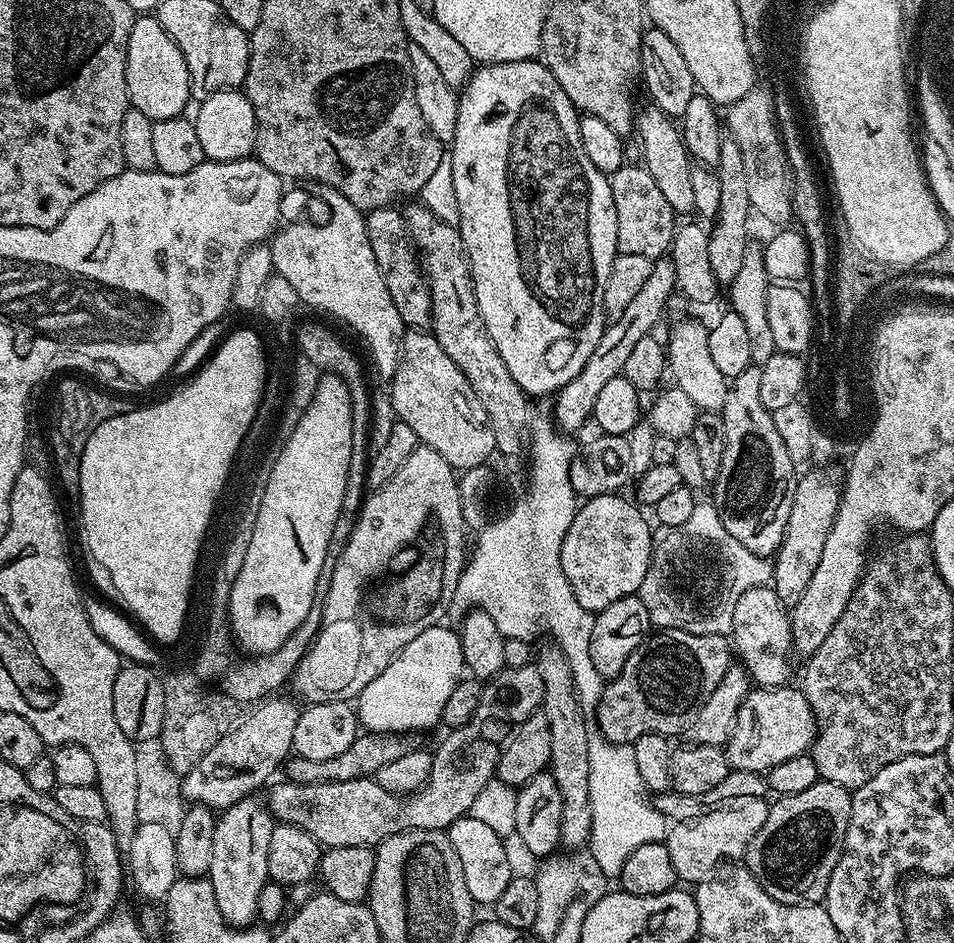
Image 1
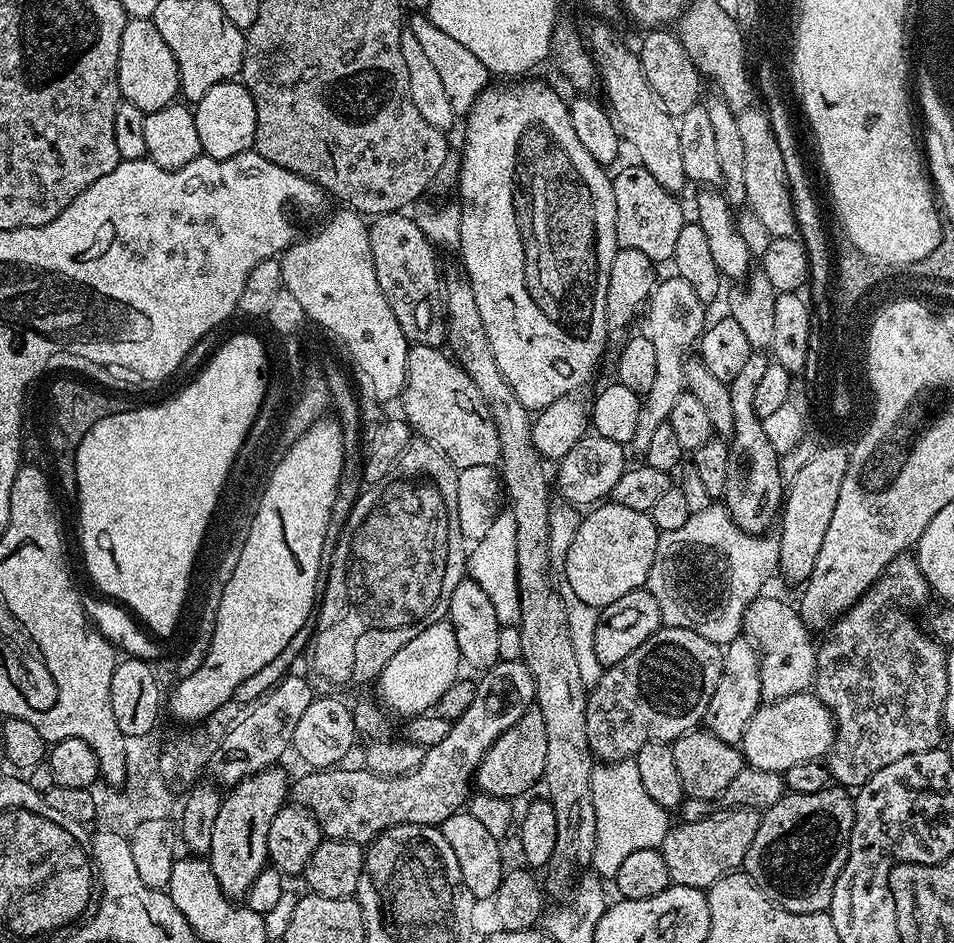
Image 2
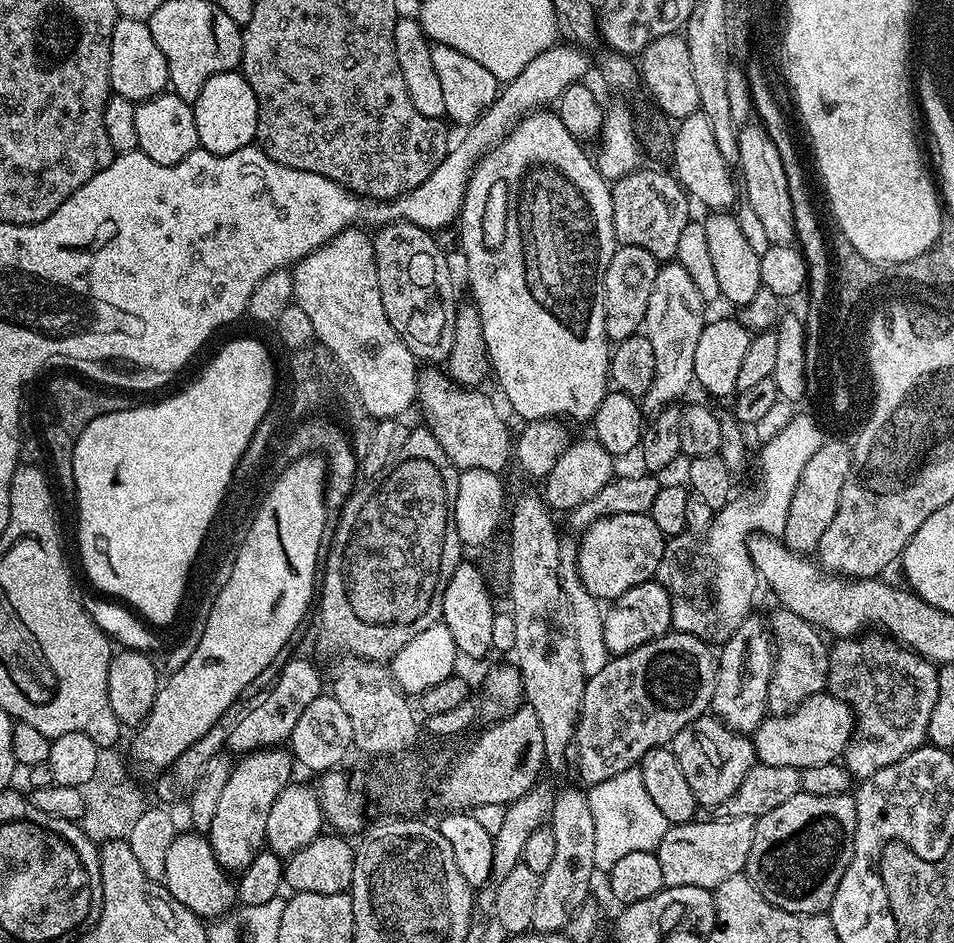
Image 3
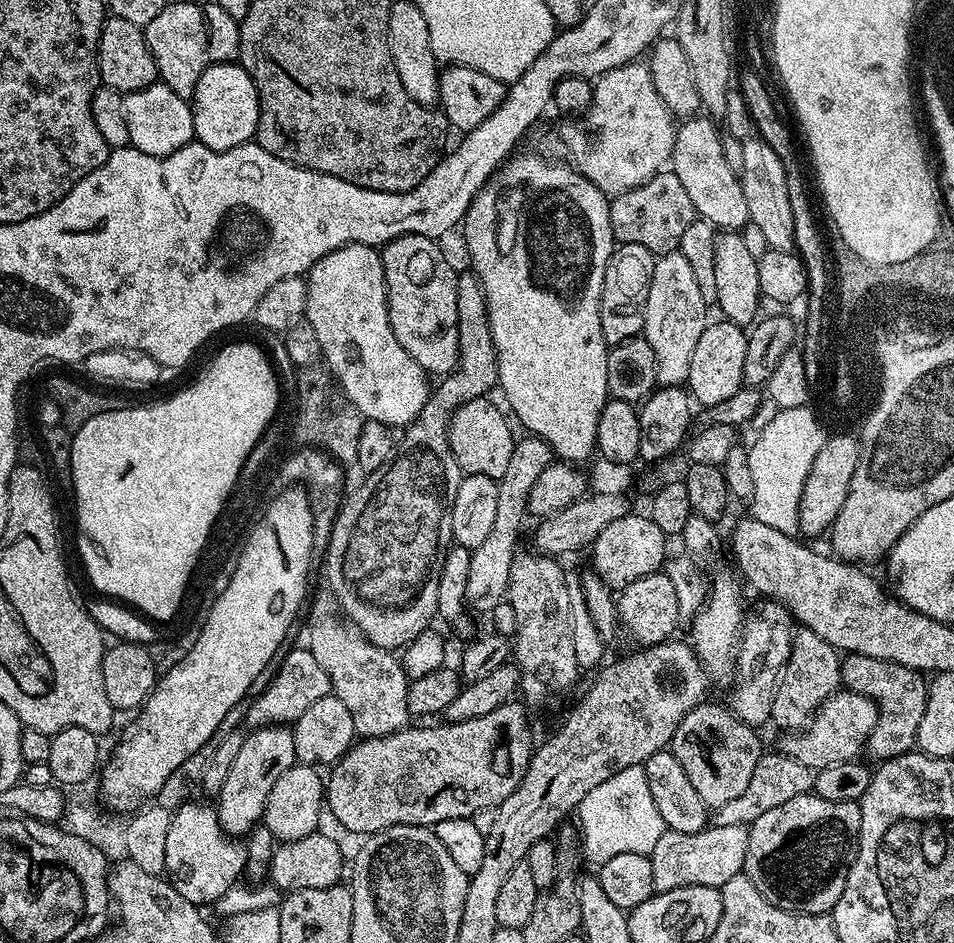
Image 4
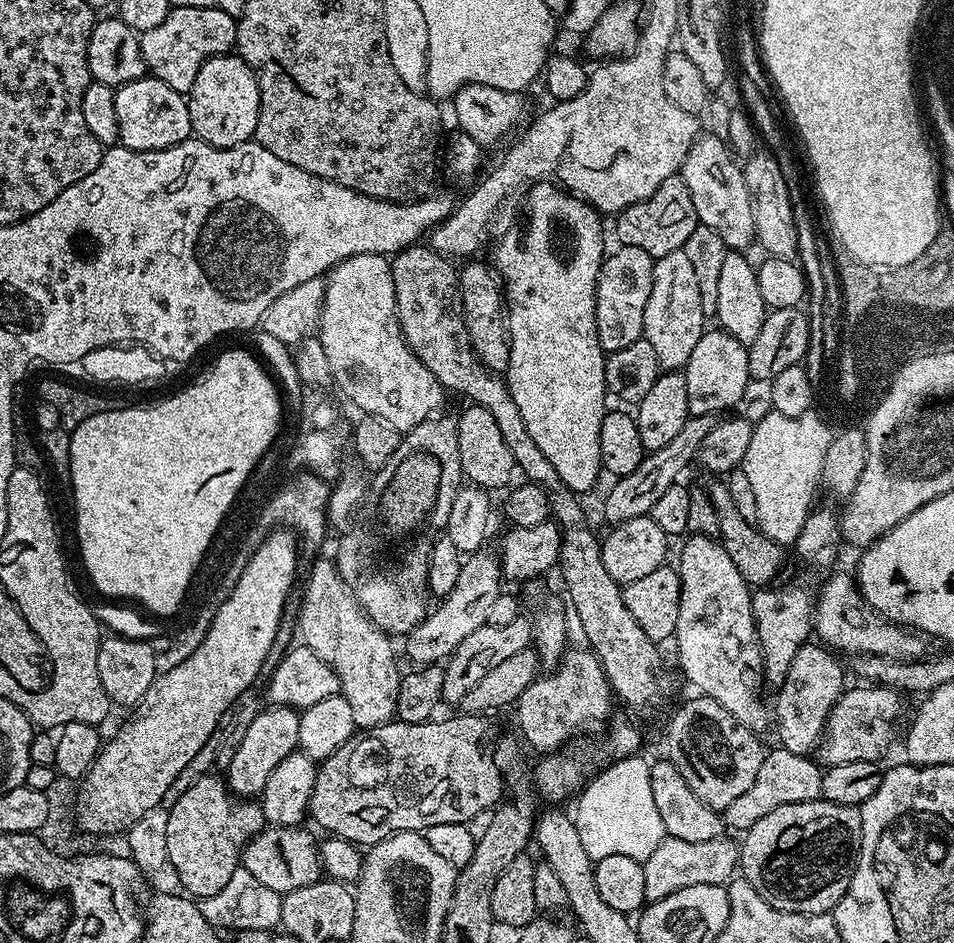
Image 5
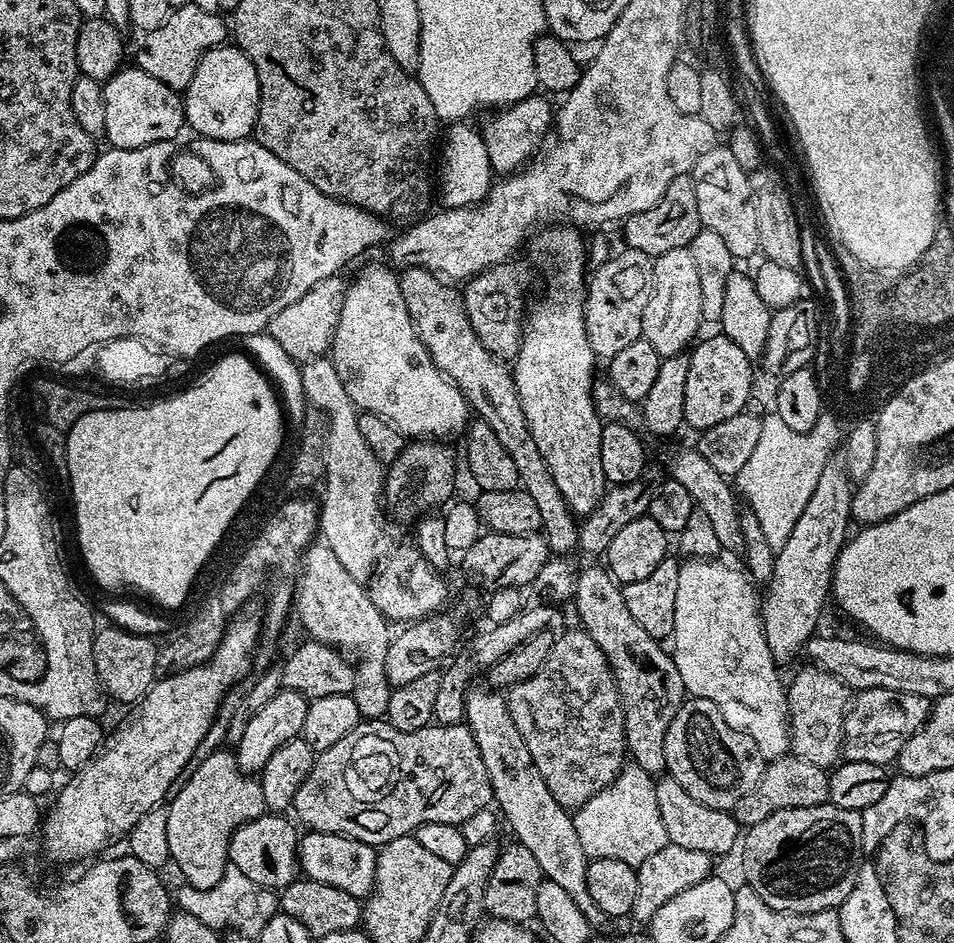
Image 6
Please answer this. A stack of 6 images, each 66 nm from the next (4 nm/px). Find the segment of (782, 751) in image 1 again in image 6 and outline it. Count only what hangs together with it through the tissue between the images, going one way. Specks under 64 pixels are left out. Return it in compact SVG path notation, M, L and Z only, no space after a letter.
M866 689L857 691L844 715L844 760L891 765L906 742L928 721L933 701L918 694L898 693L896 690Z

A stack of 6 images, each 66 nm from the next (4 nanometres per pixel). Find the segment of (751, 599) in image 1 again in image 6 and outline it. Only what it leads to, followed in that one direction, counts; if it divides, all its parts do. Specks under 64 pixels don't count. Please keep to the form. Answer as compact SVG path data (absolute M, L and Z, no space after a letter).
M800 668L786 684L788 730L792 738L791 755L806 758L814 766L831 769L841 759L844 747L844 715L850 707L850 689L824 668Z

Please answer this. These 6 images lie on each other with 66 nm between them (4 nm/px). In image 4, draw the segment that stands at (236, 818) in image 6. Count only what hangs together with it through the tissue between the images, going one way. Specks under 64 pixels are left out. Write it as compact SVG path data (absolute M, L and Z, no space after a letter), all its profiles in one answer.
M189 802L172 813L170 830L166 833L166 866L164 872L169 884L197 906L215 905L241 879L248 852L241 841L229 838L222 830L215 807L209 804Z

